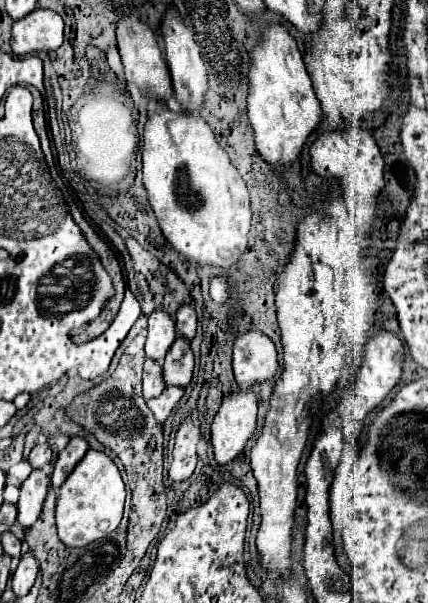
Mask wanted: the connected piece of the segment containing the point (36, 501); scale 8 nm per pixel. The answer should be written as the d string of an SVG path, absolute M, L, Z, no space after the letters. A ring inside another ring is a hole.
M34 470L20 486L20 500L16 504L18 508L18 522L28 528L32 526L42 510L42 502L48 492L50 478L42 470Z

